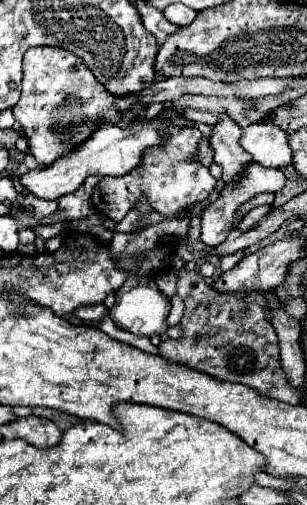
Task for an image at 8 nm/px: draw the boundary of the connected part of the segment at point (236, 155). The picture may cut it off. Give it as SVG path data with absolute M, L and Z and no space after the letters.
M222 116L218 124L212 124L212 148L214 148L214 162L222 166L222 180L230 182L236 180L242 172L242 166L252 160L252 156L238 144L240 128L230 120L230 116Z

